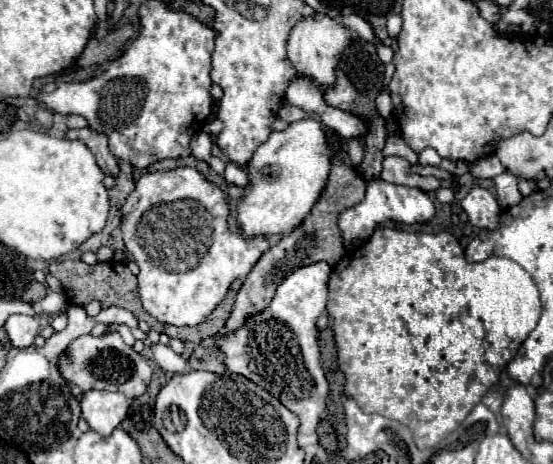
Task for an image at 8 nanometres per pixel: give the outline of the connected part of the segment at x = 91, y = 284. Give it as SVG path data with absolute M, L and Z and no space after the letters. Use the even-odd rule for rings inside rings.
M52 260L50 262L50 274L54 278L58 278L62 282L62 286L66 288L66 296L70 304L78 304L78 306L86 306L92 300L100 300L102 306L120 306L130 310L136 318L142 318L150 324L150 328L154 328L154 318L150 314L146 314L140 296L138 296L138 284L136 284L136 276L128 270L126 264L116 262L116 268L112 268L112 264L98 264L98 266L88 266L82 260ZM114 270L116 276L106 280L106 274Z

